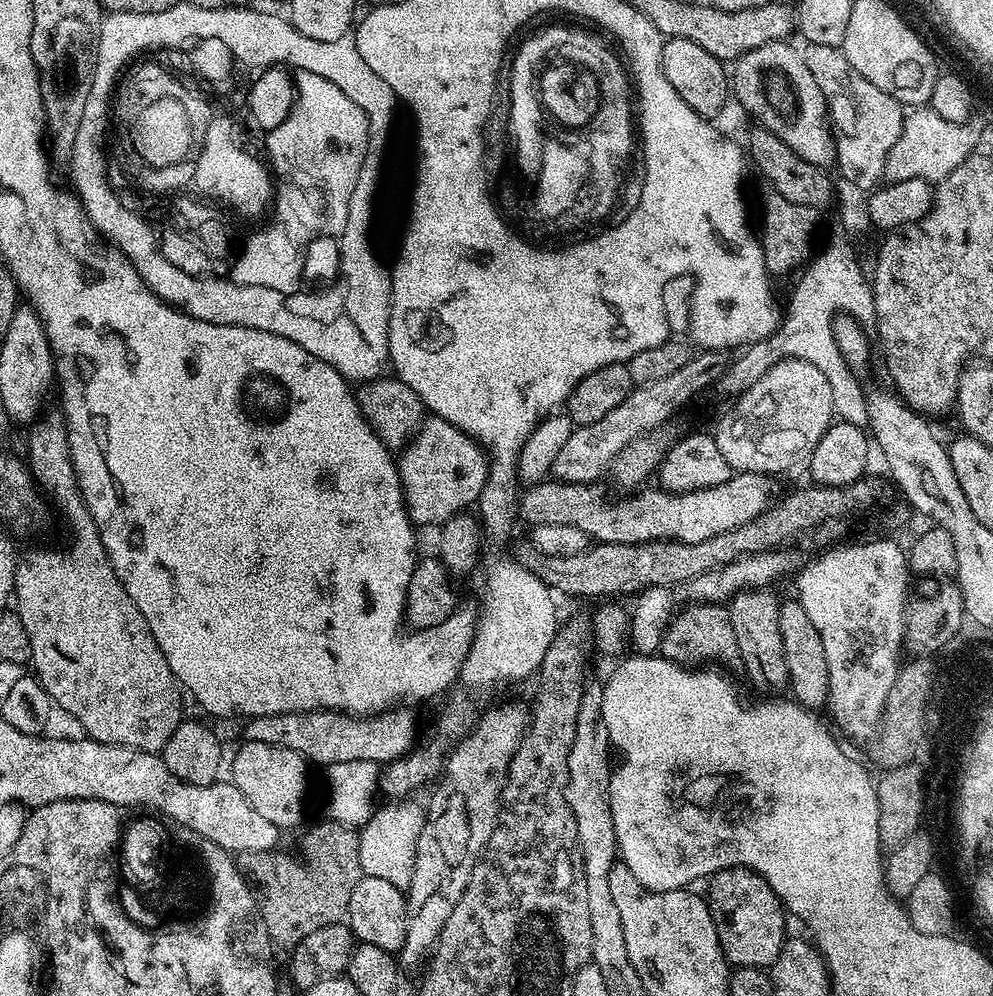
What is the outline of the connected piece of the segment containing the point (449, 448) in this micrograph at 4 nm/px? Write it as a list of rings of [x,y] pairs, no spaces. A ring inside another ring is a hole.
[[[429,417],[425,419],[420,429],[415,433],[397,459],[397,469],[400,475],[401,489],[405,498],[405,511],[413,525],[428,526],[435,524],[440,526],[451,517],[461,513],[477,501],[484,484],[489,481],[487,453],[483,447],[476,443],[472,437],[465,435],[460,428],[446,422],[440,417]]]

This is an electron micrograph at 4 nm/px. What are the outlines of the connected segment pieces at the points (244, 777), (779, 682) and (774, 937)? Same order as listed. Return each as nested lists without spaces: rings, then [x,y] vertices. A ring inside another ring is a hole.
[[[249,740],[241,745],[232,760],[231,783],[242,790],[246,802],[250,802],[266,822],[274,822],[281,830],[294,827],[304,816],[304,795],[308,792],[309,765],[304,757],[289,748],[270,746],[266,742]]]
[[[749,588],[738,592],[726,604],[734,626],[734,638],[738,642],[739,663],[744,664],[754,683],[765,684],[768,688],[784,688],[789,683],[782,636],[779,634],[780,605],[781,601],[776,600],[775,594],[768,588]]]
[[[724,868],[711,877],[706,891],[708,909],[718,930],[724,959],[736,968],[767,969],[782,950],[786,909],[768,883],[749,868]]]

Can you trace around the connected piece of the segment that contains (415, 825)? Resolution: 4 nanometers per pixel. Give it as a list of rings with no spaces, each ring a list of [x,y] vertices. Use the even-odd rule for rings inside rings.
[[[402,800],[388,802],[388,805],[377,807],[359,833],[359,862],[363,875],[383,878],[402,890],[409,886],[413,870],[416,868],[417,842],[424,830],[427,816],[425,807],[414,802]]]

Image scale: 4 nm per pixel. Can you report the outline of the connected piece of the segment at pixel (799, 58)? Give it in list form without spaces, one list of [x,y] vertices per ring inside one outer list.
[[[772,40],[764,46],[758,46],[746,54],[739,56],[734,62],[736,69],[730,72],[730,88],[734,98],[740,103],[747,113],[758,119],[759,127],[770,130],[794,150],[806,162],[817,164],[822,169],[827,169],[836,159],[836,138],[833,129],[830,127],[829,101],[825,99],[823,90],[810,70],[807,69],[803,55],[791,48],[791,43]]]

